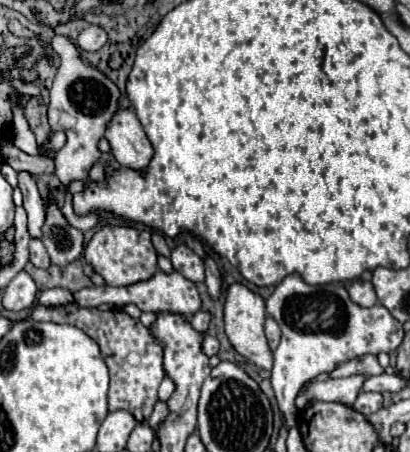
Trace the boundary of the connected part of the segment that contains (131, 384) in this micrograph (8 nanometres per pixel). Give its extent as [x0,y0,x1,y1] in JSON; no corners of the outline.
[31,303,165,423]

